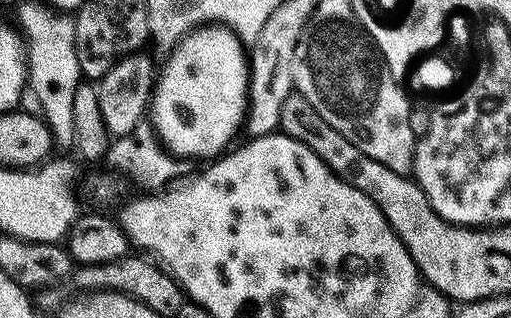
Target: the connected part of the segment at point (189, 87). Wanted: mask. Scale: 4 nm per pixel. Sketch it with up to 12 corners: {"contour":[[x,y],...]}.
{"contour":[[220,24],[169,54],[148,110],[178,159],[221,158],[250,108],[247,46]]}

